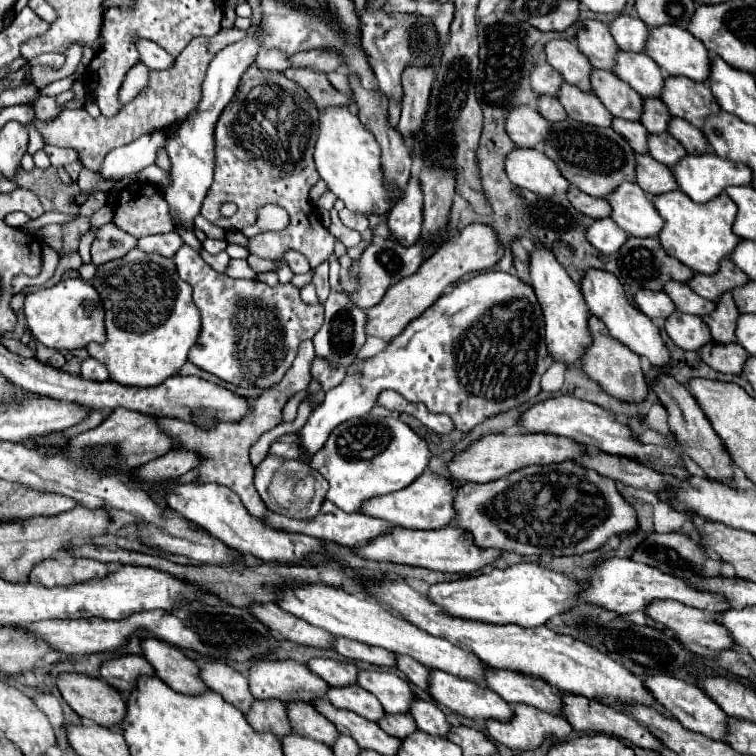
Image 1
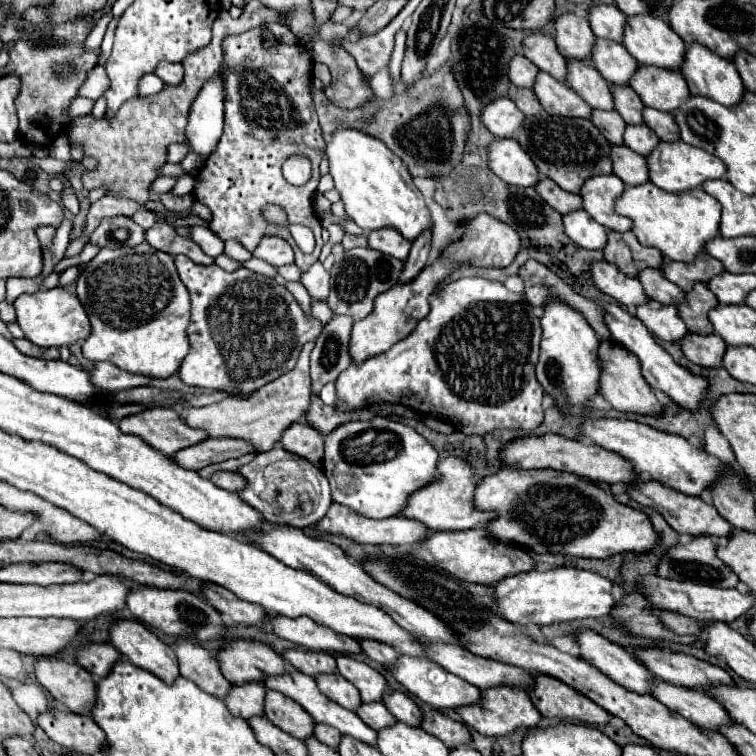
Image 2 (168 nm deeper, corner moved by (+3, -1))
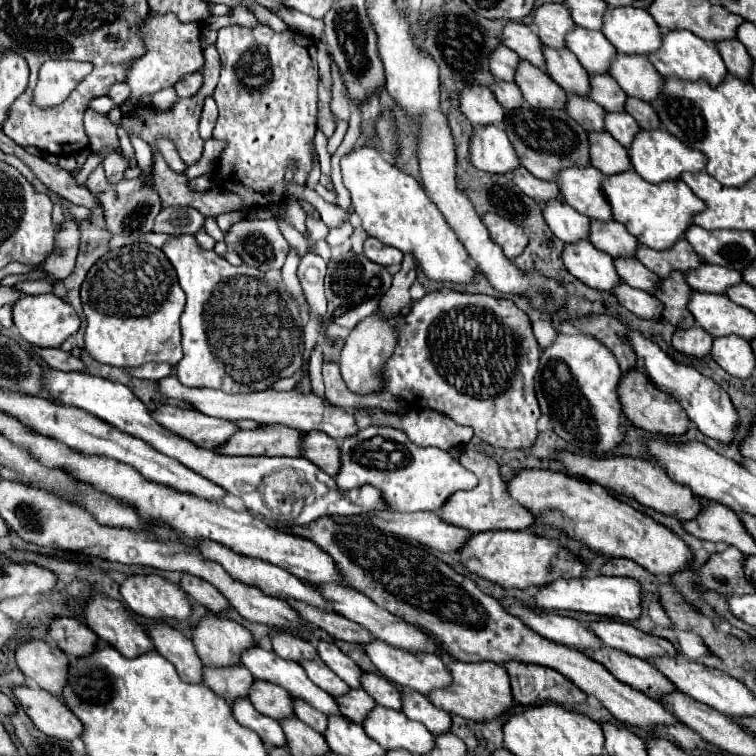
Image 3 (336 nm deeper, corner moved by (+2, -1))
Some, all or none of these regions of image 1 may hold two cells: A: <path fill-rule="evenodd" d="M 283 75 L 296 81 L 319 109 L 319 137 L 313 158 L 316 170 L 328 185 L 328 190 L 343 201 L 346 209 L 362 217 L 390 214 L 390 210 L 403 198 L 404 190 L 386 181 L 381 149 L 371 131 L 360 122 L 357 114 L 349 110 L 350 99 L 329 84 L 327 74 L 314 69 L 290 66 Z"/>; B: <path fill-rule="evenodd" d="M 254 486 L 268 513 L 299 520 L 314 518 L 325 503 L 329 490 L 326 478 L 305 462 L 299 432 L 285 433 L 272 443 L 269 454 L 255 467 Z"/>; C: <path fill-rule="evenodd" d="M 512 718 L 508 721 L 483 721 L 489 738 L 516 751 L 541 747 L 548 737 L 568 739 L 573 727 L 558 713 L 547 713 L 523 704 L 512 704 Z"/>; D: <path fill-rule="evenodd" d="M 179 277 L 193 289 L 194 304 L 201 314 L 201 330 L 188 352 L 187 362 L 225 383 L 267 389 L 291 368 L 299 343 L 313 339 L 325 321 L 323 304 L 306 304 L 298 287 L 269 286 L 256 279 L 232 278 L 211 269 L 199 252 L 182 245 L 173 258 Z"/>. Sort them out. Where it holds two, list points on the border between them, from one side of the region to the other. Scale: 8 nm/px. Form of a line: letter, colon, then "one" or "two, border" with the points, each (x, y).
A: two, border (348, 108), (336, 106), (319, 110)
B: two, border (269, 454), (288, 459), (303, 459)
C: one
D: one

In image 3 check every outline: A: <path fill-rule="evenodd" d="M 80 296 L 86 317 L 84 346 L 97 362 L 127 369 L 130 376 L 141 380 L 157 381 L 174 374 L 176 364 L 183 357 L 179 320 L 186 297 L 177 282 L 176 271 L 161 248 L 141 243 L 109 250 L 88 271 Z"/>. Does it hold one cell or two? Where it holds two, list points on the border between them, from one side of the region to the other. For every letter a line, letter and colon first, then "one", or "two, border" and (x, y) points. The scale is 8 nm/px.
A: two, border (174, 367), (164, 361), (147, 361), (142, 365), (127, 369)

